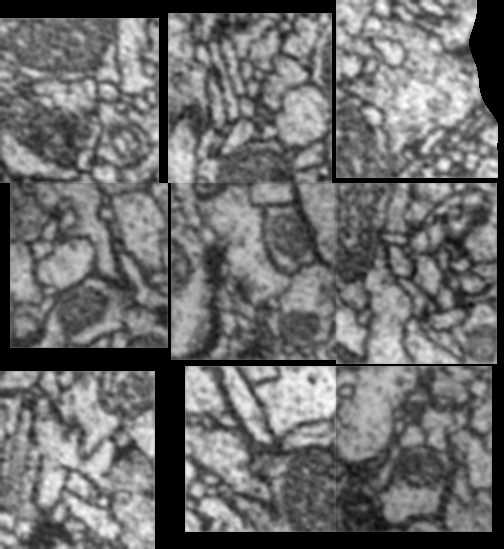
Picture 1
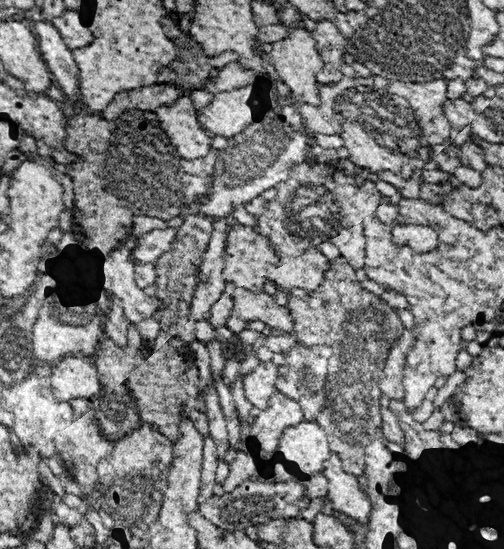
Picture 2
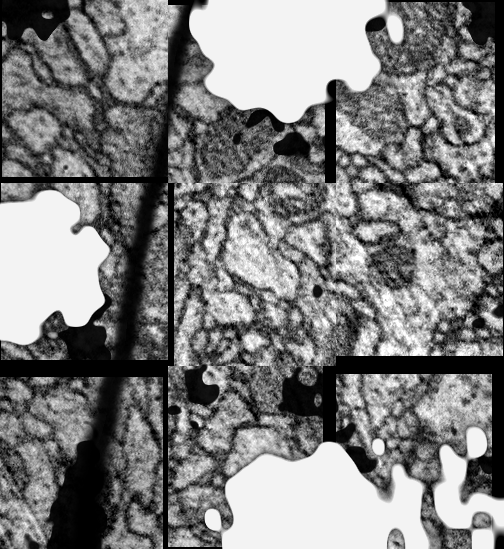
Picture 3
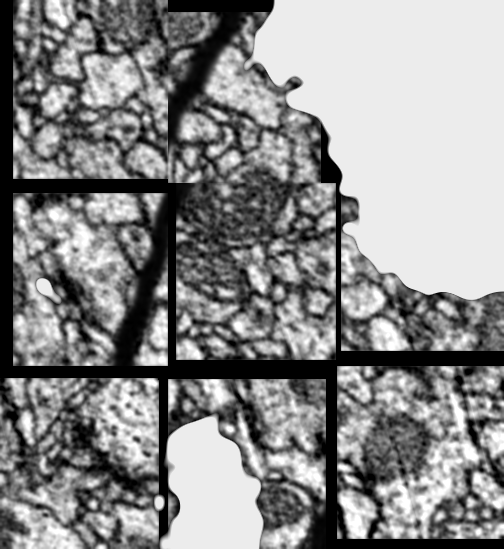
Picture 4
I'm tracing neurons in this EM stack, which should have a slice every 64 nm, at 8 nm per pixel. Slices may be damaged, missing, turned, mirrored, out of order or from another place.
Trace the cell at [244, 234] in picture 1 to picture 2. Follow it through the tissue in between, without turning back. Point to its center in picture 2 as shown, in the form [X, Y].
[46, 426]

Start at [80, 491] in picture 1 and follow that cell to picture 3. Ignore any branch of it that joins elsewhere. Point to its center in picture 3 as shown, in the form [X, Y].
[226, 281]

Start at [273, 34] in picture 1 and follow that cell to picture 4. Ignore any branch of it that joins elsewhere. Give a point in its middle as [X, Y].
[61, 11]

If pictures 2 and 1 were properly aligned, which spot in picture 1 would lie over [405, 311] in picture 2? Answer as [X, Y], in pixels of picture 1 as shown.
[372, 126]

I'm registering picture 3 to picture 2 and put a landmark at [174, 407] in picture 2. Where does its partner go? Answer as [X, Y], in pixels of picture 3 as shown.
[126, 418]

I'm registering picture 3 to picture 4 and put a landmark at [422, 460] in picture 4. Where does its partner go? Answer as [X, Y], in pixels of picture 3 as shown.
[418, 280]

